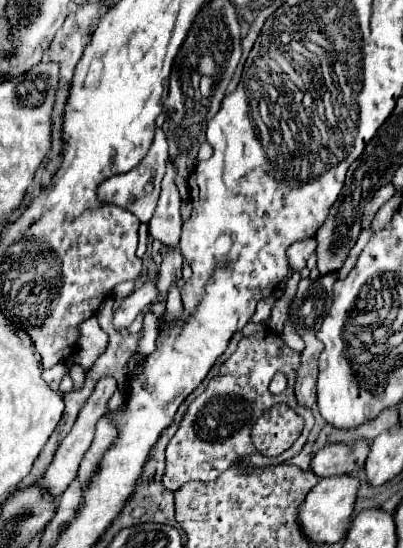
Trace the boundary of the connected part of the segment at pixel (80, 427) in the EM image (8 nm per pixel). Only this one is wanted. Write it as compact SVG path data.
M101 377L101 379L97 381L95 389L93 389L93 395L87 399L87 403L83 405L83 409L79 411L79 417L77 417L77 421L75 421L71 433L69 433L69 435L63 439L63 443L59 445L59 449L57 449L57 453L55 453L55 457L53 457L53 461L51 461L51 465L49 465L49 469L45 471L45 475L43 475L43 479L41 479L41 485L47 487L53 495L61 495L61 493L69 487L69 483L75 479L77 467L79 467L79 463L81 463L81 457L85 455L85 451L87 451L87 449L91 447L91 443L93 443L95 425L97 425L99 417L103 417L103 415L107 413L107 403L109 403L109 399L111 399L111 395L115 393L115 390L117 390L115 377Z

